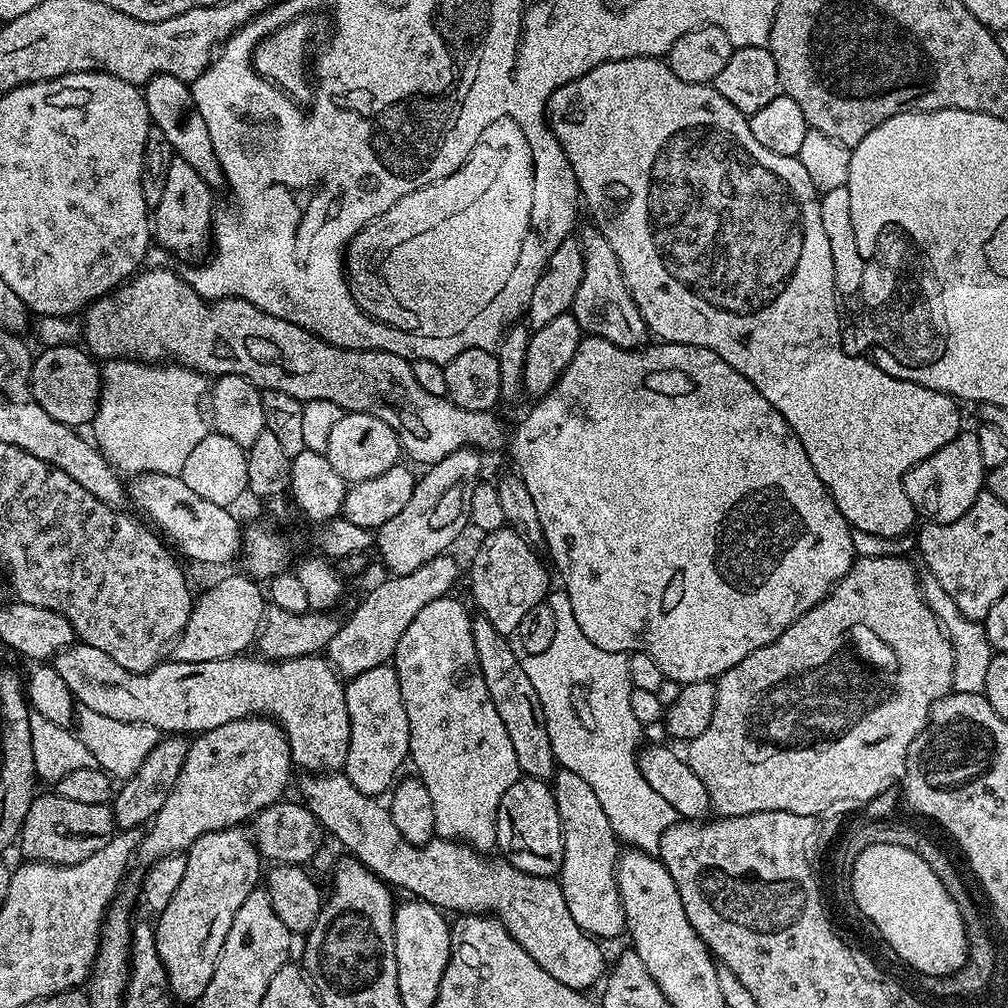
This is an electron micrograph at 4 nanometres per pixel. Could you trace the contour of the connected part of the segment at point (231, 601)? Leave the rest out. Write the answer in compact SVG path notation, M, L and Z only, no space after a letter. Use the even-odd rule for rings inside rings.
M241 574L218 581L209 592L204 592L201 596L199 593L186 626L171 645L171 659L182 662L214 662L247 653L248 647L257 643L265 611L265 589L253 577Z

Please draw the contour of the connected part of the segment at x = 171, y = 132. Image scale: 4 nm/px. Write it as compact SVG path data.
M158 74L143 85L142 91L152 123L155 128L162 130L162 134L166 134L166 142L170 142L173 153L179 159L190 162L190 166L202 174L207 184L219 185L218 182L222 180L220 163L214 154L214 145L210 142L210 130L206 130L206 122L202 114L198 114L189 81L179 80L170 74Z

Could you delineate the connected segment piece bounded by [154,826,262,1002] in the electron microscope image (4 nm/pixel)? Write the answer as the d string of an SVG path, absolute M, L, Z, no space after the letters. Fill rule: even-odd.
M240 826L223 828L202 834L202 838L194 841L186 853L186 874L182 874L178 891L170 898L166 910L155 917L158 954L168 972L168 986L175 999L177 996L180 1000L199 1001L206 986L210 986L210 978L214 978L214 966L218 954L222 954L238 906L261 883L262 857L253 833L244 830Z

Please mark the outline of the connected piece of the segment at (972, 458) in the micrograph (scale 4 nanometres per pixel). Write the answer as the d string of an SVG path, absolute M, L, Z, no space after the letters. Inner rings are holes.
M972 430L961 431L959 436L946 442L942 450L930 454L930 458L918 462L904 475L906 498L910 498L917 513L925 521L933 524L949 524L962 518L962 514L966 514L966 510L974 506L985 484L986 469L976 432Z

